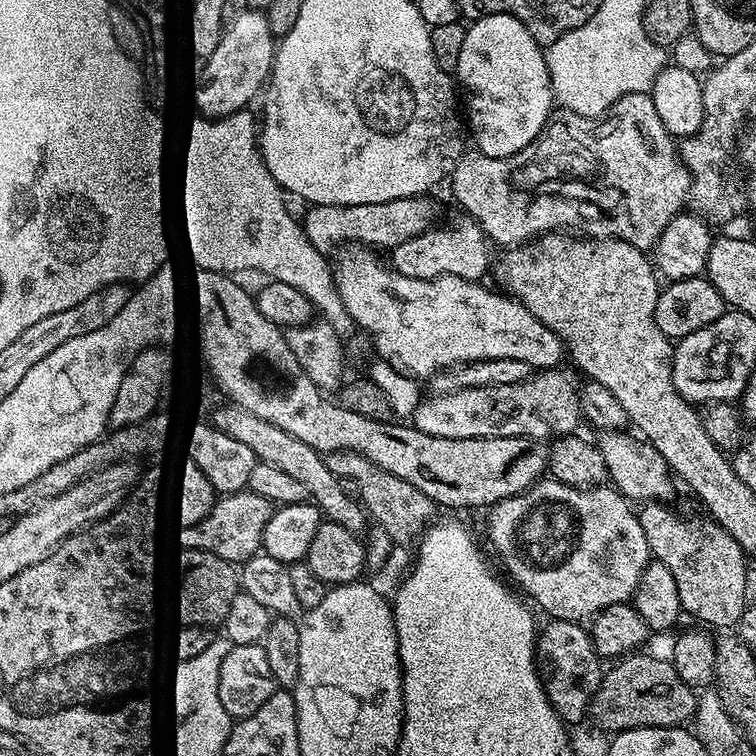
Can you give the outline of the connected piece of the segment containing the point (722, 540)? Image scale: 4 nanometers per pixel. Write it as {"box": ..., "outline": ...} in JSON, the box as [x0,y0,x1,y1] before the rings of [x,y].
{"box":[638,502,749,630],"outline":[[[648,502],[639,509],[638,515],[649,540],[651,555],[674,574],[681,609],[687,615],[689,612],[697,616],[704,624],[720,628],[716,630],[735,629],[744,617],[744,599],[748,596],[749,561],[744,549],[715,520],[686,518],[667,507],[670,506],[664,502]]]}

